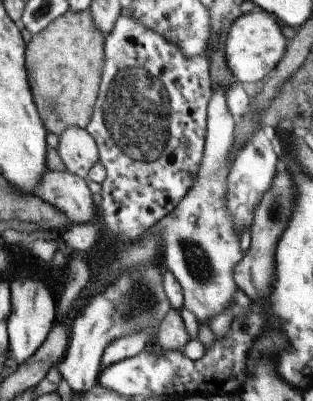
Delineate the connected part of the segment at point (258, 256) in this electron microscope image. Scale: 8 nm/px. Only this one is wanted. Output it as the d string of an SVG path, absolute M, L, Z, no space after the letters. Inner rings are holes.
M278 164L269 189L263 193L261 201L253 209L253 219L251 219L249 229L249 247L244 251L241 261L233 267L233 273L231 273L237 289L243 291L249 299L255 299L255 303L257 303L257 297L261 299L265 293L269 293L269 285L273 279L275 245L277 245L277 239L281 237L291 213L293 213L293 181L289 177L289 173L285 171L285 167Z

